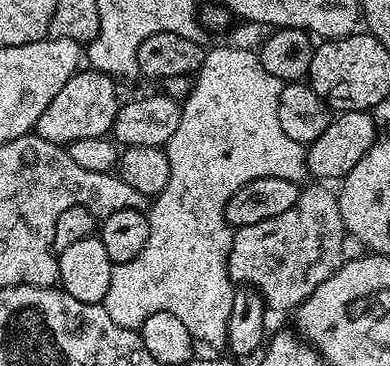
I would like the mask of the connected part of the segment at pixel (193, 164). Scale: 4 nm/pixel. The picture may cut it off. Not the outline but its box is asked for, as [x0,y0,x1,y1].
[103,45,308,348]

